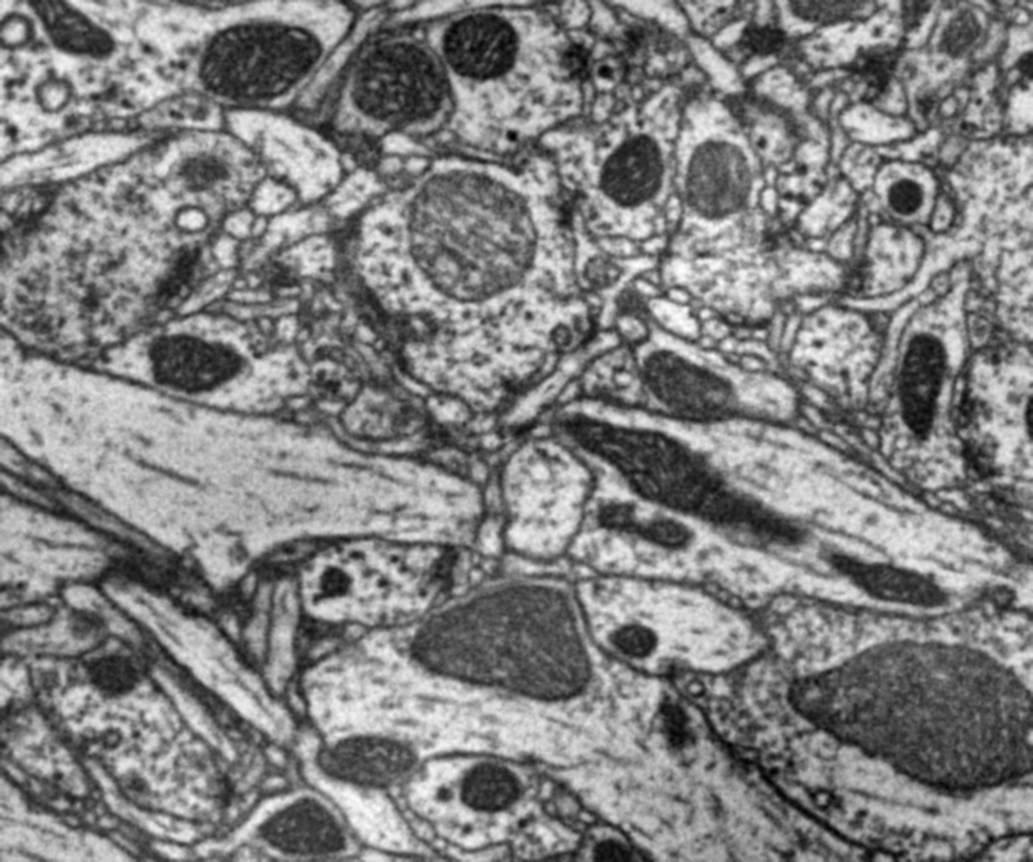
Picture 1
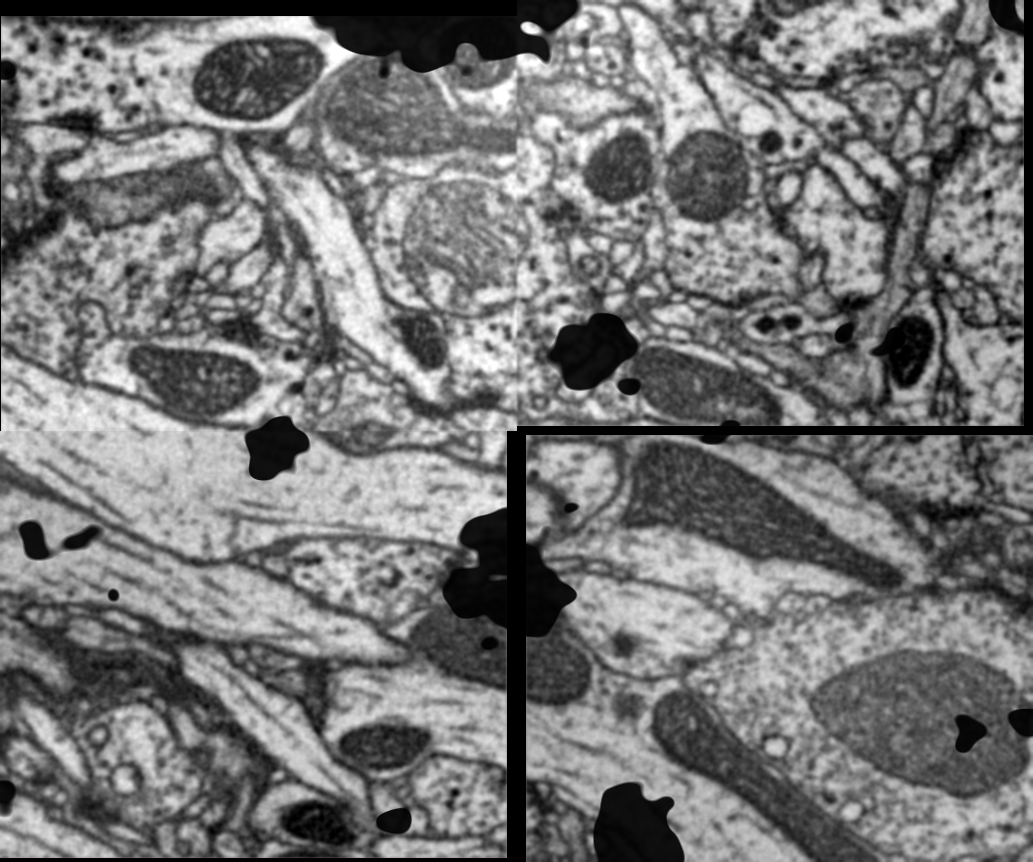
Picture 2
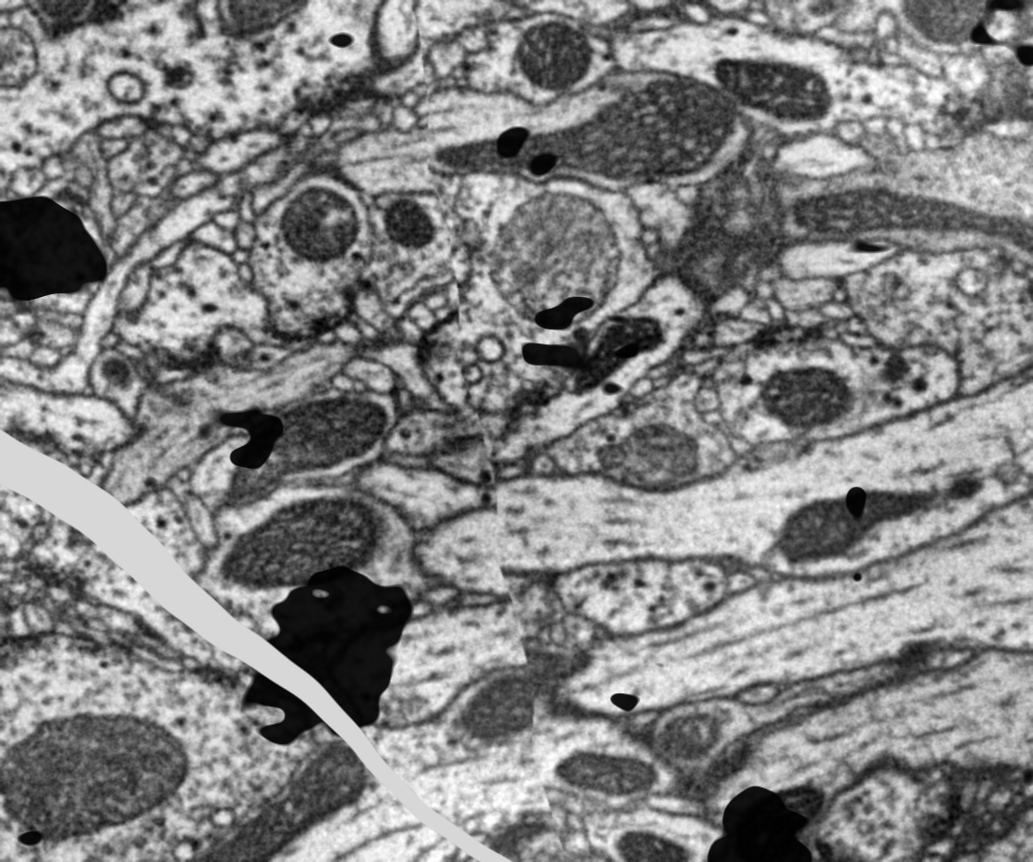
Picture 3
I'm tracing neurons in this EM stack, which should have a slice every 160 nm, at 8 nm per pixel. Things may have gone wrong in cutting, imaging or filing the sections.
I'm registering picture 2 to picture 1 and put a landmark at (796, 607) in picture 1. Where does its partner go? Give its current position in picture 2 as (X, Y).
(805, 611)

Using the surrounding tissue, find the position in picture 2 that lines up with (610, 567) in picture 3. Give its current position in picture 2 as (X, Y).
(403, 542)

